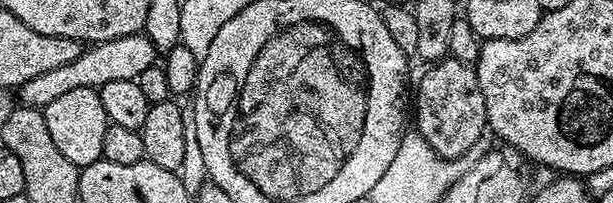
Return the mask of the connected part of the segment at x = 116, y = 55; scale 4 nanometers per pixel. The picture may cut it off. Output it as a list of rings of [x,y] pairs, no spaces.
[[[144,32],[125,35],[121,39],[109,39],[88,44],[73,63],[64,63],[54,71],[45,71],[45,75],[37,75],[37,79],[29,79],[29,83],[20,85],[17,90],[17,101],[20,106],[29,109],[43,110],[53,99],[65,95],[68,91],[78,89],[99,89],[105,83],[114,83],[121,79],[137,81],[143,71],[150,69],[157,61],[153,43]]]

